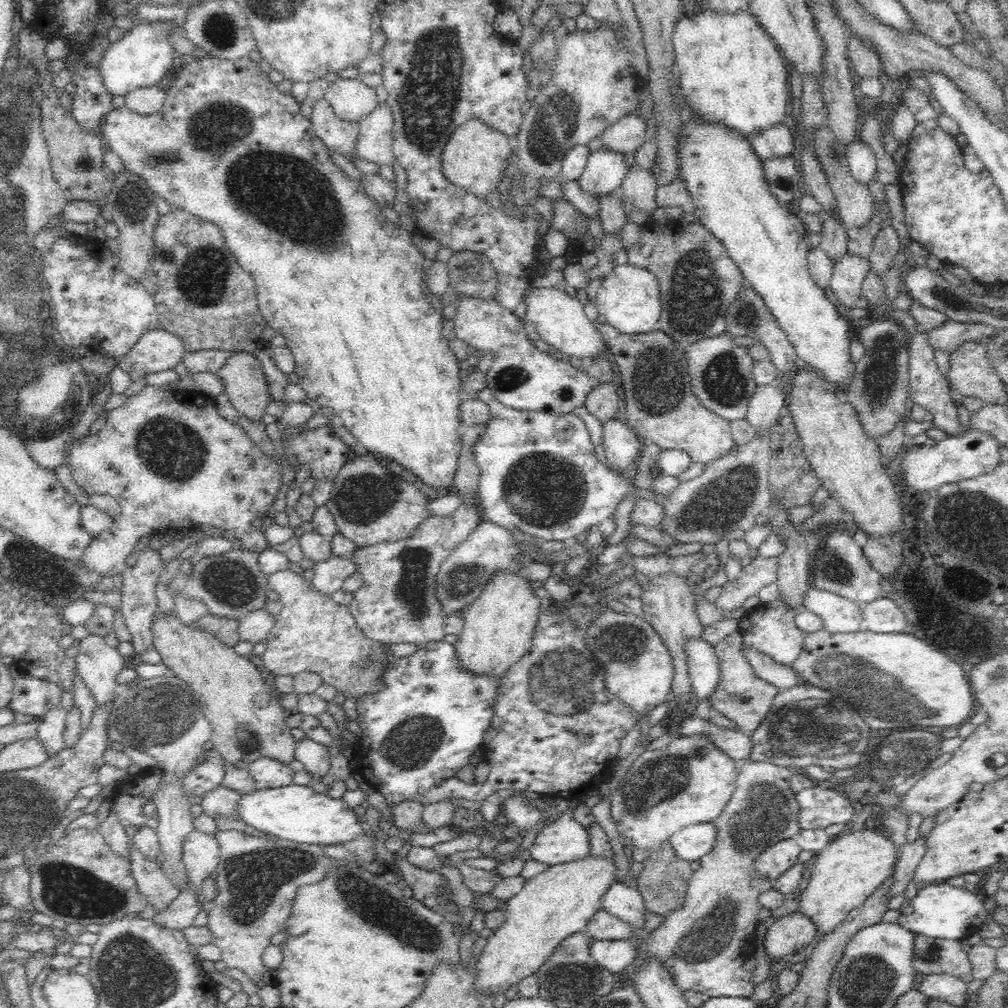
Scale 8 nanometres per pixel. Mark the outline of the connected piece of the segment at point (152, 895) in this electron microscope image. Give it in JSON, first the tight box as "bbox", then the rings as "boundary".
{"bbox":[130,843,179,916],"boundary":[[[132,843],[130,846],[131,873],[139,891],[145,896],[147,906],[154,910],[154,916],[164,912],[179,895],[160,864],[148,860]]]}

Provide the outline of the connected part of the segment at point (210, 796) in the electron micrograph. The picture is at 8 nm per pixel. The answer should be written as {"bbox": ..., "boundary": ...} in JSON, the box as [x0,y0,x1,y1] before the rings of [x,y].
{"bbox":[201,786,241,820],"boundary":[[[218,786],[216,790],[210,790],[204,798],[202,798],[201,806],[203,814],[215,818],[230,818],[240,820],[238,808],[241,794],[226,788],[225,786]]]}

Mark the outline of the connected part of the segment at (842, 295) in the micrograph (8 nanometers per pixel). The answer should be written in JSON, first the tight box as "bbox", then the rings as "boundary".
{"bbox":[831,253,871,309],"boundary":[[[846,253],[844,256],[840,257],[840,260],[833,262],[833,264],[833,276],[831,281],[832,292],[842,306],[852,309],[856,301],[862,298],[862,286],[867,280],[868,274],[871,272],[870,262],[865,257]]]}

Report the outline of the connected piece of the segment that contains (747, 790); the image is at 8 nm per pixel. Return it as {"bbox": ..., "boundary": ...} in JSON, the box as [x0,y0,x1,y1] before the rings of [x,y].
{"bbox":[639,761,801,998],"boundary":[[[749,761],[748,763],[738,764],[737,768],[738,778],[732,798],[724,807],[721,816],[713,823],[718,830],[717,840],[714,842],[712,850],[700,859],[699,869],[692,873],[682,908],[668,913],[664,918],[664,922],[662,922],[658,928],[651,932],[645,940],[639,944],[639,948],[641,948],[641,957],[648,958],[648,956],[655,956],[655,958],[660,960],[662,967],[672,975],[672,978],[676,983],[676,988],[678,988],[680,992],[684,992],[684,990],[695,990],[696,992],[707,994],[711,998],[716,998],[718,996],[750,998],[753,996],[754,985],[750,981],[751,973],[743,971],[743,963],[748,958],[753,945],[756,943],[754,932],[756,932],[756,924],[758,924],[758,914],[760,914],[760,910],[763,909],[758,901],[758,896],[760,896],[762,892],[766,892],[766,890],[773,889],[772,883],[769,880],[760,878],[755,874],[753,869],[754,859],[759,854],[762,854],[762,852],[764,852],[770,845],[776,844],[782,840],[794,839],[794,836],[801,830],[798,823],[800,805],[798,805],[796,796],[790,788],[790,778],[792,778],[793,774],[790,772],[789,768],[775,766],[774,764],[766,763],[765,761]]]}

